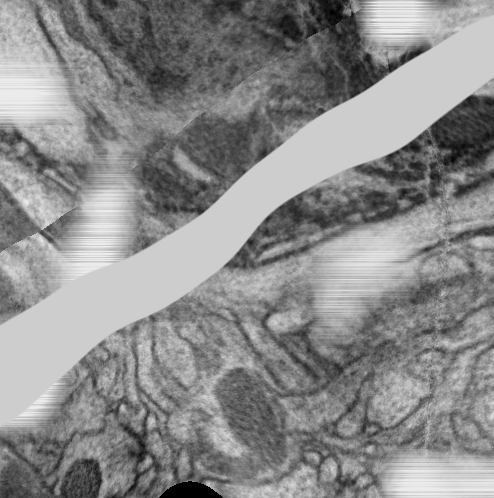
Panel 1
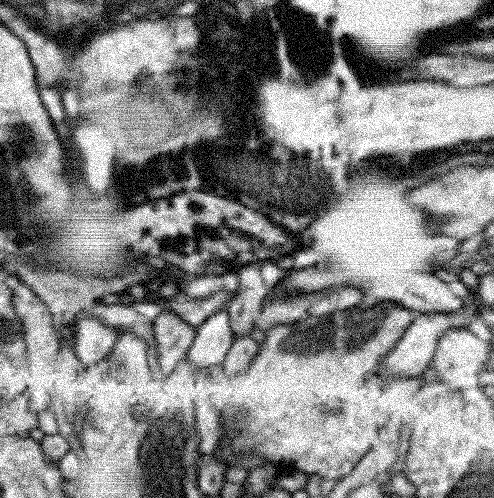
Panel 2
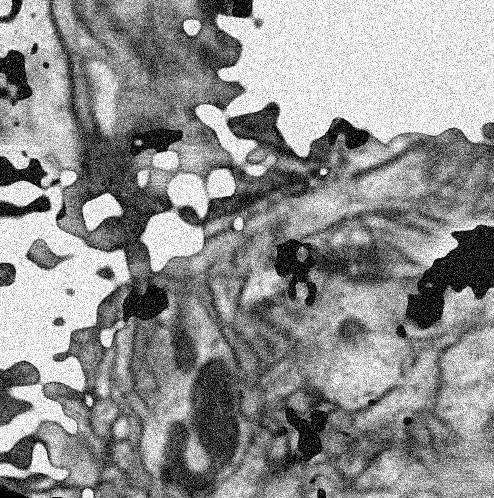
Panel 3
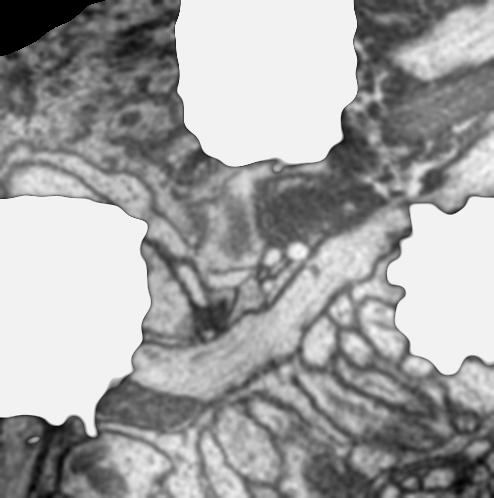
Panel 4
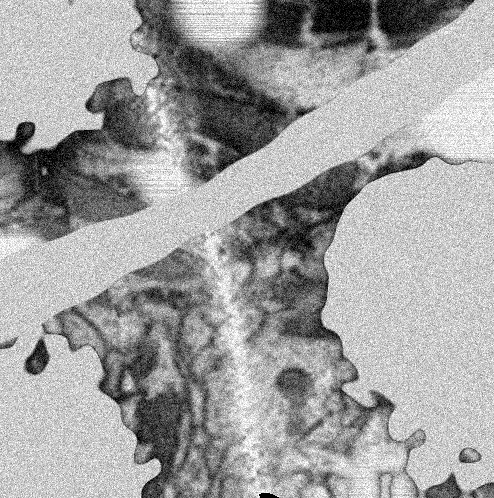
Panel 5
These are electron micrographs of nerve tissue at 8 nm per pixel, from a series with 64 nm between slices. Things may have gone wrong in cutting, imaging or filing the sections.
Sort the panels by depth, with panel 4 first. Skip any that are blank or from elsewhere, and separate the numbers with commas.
4, 1, 3, 2, 5

